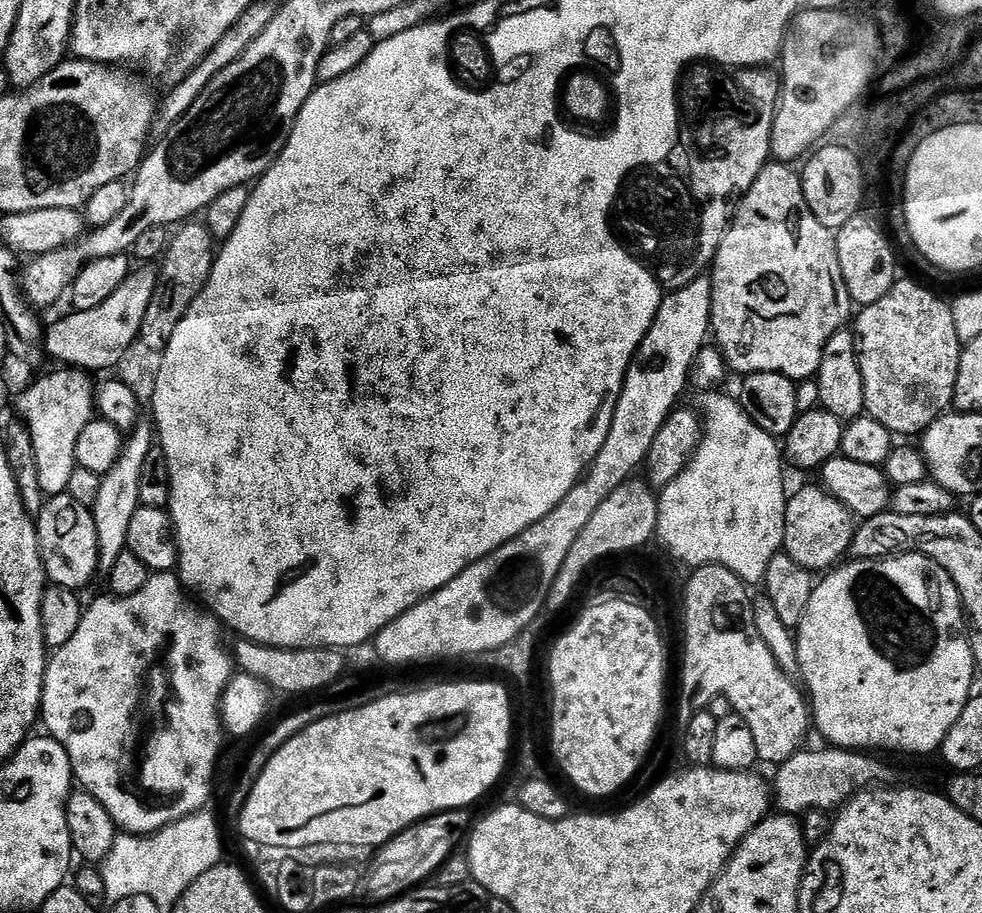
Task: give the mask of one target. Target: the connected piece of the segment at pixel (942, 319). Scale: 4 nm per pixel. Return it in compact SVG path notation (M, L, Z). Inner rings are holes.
M897 279L896 285L881 300L863 305L859 309L860 317L856 320L856 328L854 327L864 387L863 411L882 422L882 426L886 426L893 434L912 432L929 419L928 411L932 408L932 399L956 379L962 351L962 341L956 333L949 301L939 300L930 289L908 279Z

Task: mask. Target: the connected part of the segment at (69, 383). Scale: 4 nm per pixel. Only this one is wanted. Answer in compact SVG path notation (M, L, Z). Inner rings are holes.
M60 366L57 372L52 372L49 376L33 379L24 392L19 393L20 412L24 415L23 427L30 434L32 445L34 446L34 454L36 455L36 469L38 470L38 482L40 490L45 497L56 496L59 492L69 491L68 483L72 480L72 475L78 472L76 463L76 447L78 446L78 438L82 434L82 430L86 428L90 419L88 407L94 404L94 384L92 380L84 372L79 372L76 366Z

